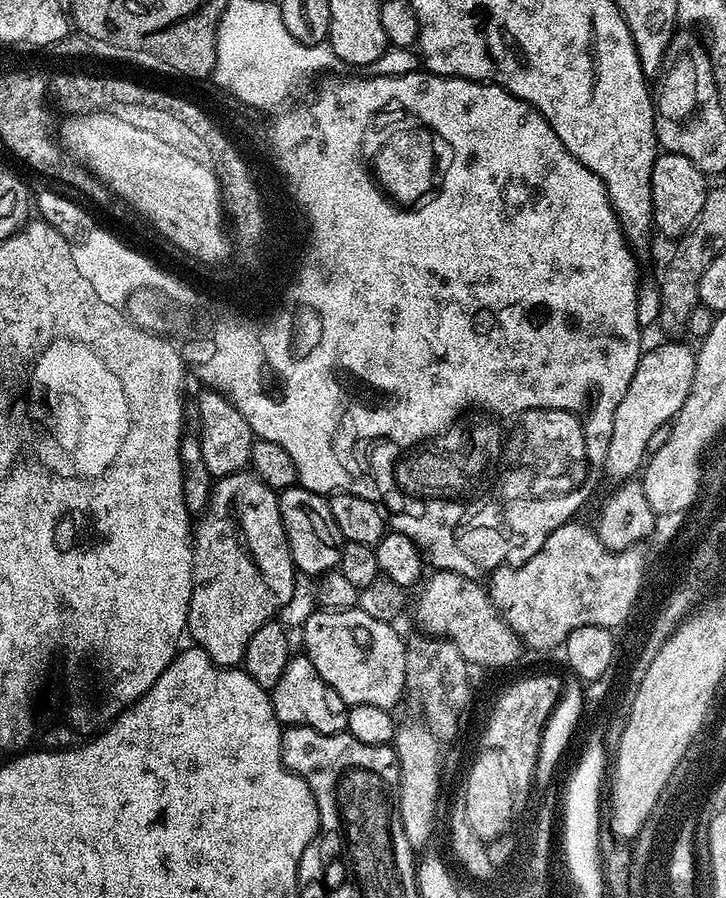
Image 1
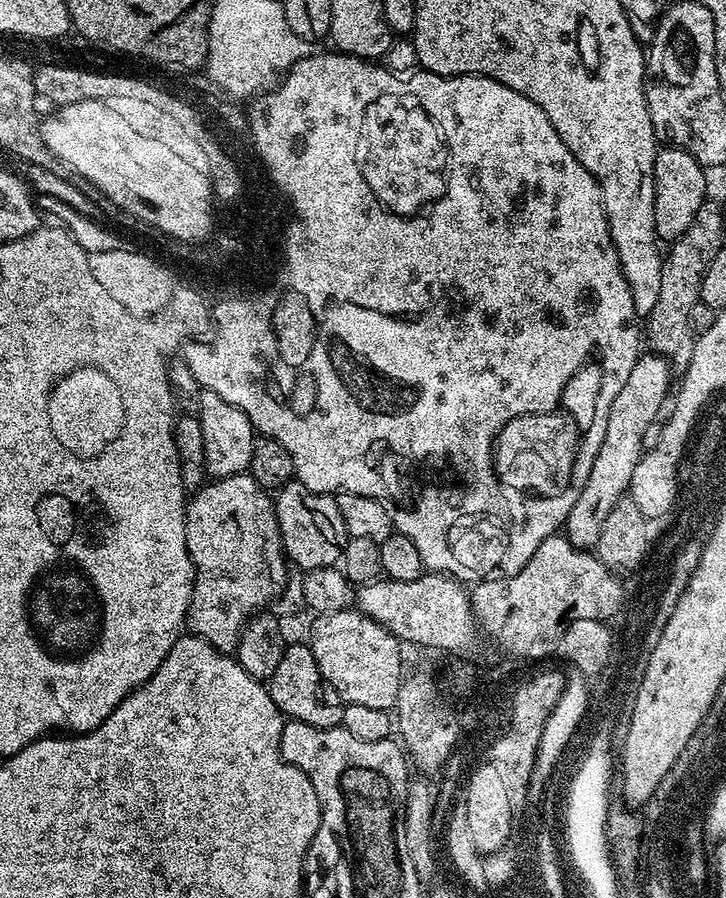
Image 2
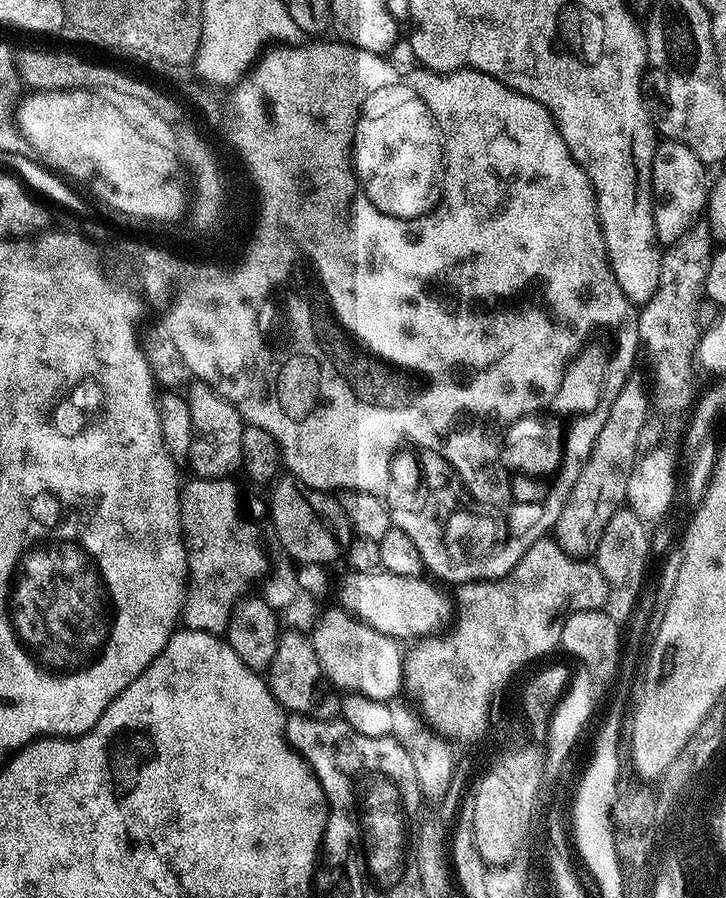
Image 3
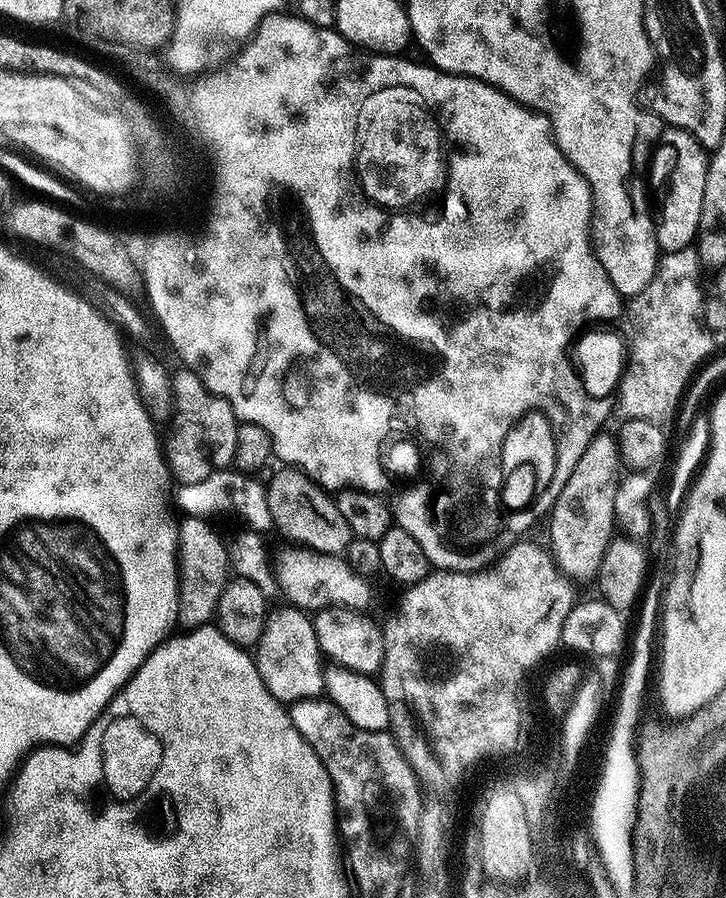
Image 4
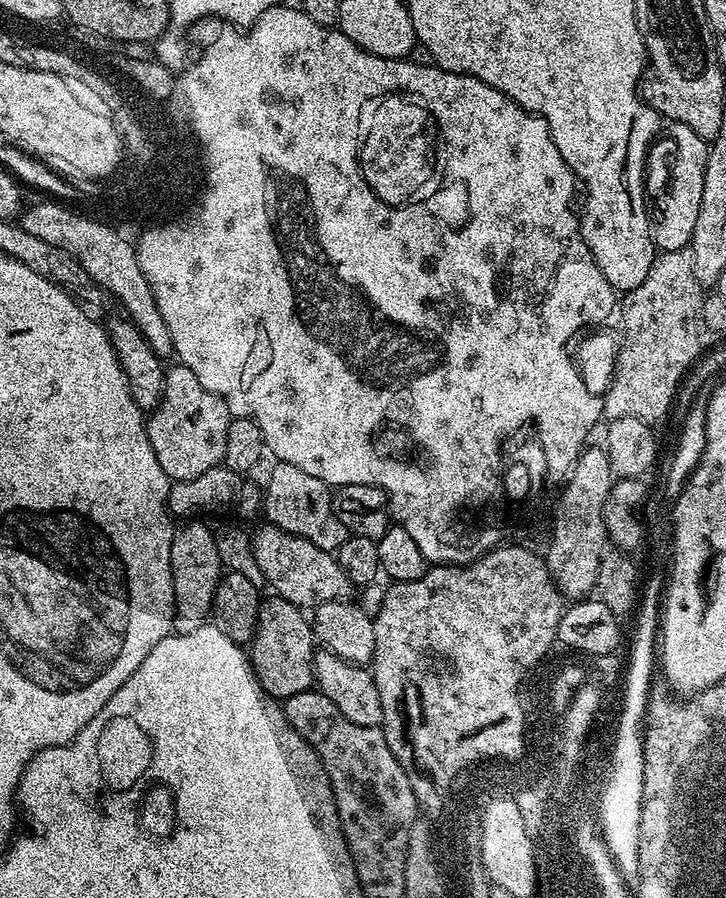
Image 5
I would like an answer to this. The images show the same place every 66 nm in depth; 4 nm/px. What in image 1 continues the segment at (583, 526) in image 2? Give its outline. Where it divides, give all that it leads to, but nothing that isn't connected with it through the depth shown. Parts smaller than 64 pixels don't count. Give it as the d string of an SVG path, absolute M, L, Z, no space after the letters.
M660 344L641 355L638 370L634 370L634 378L630 378L630 386L614 412L609 450L603 466L603 471L607 475L609 472L616 482L635 477L632 475L641 471L649 455L647 443L650 437L654 430L669 423L678 414L686 394L690 392L695 369L696 352L684 344Z

